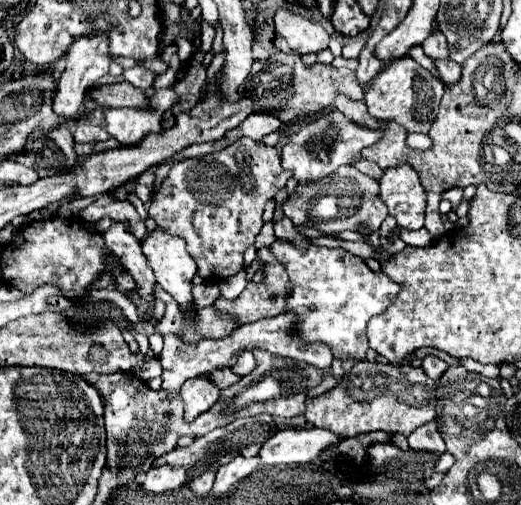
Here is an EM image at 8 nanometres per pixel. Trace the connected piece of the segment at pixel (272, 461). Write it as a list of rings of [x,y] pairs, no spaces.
[[[280,429],[260,447],[258,455],[264,465],[304,465],[340,439],[326,429]]]

